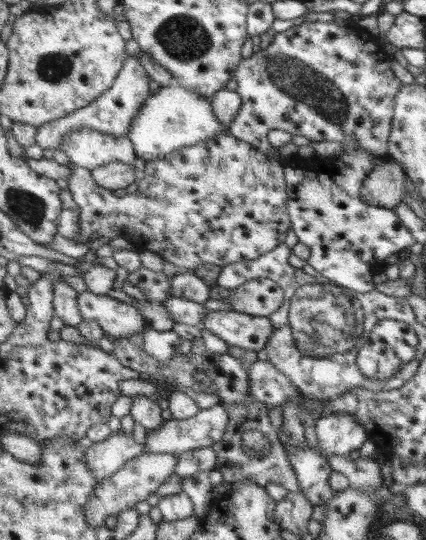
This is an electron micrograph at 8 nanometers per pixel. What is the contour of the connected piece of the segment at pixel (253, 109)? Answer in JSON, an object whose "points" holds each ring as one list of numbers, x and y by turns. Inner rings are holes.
{"points":[[339,20,333,22,304,22,284,32,276,33,273,36,273,41,267,48,252,53,250,58,242,59,238,68,236,68,236,72,233,72,233,79,238,83,236,92,240,95,241,107,227,130,228,134,235,136,238,140,247,142,250,146,254,145,254,148,259,148,266,154,268,154,268,152,266,152,266,132,268,132,268,130,278,129,285,130,293,135,304,136,304,138,314,142,330,140,332,142,341,142,344,145,355,144,367,150,369,153,372,153,374,156,386,159,387,142,394,110,394,97,396,93,400,91,400,86,402,86,390,66,391,57,384,50,383,44,378,42,376,36,367,33,364,29,355,24,351,25]]}

